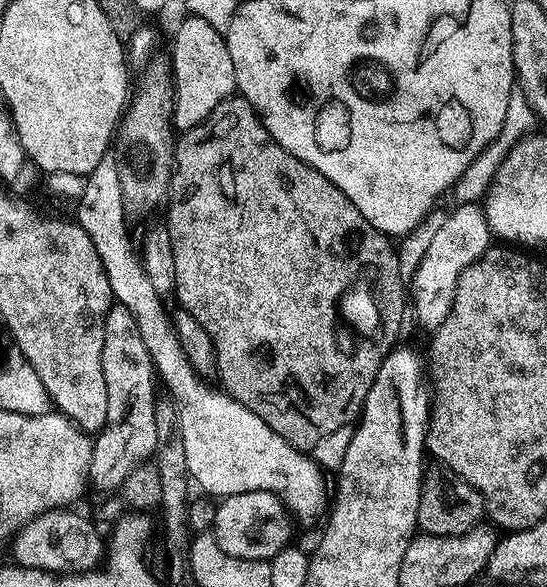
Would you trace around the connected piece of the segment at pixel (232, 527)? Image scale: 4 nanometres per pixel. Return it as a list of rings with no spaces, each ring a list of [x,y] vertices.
[[[246,491],[226,496],[215,511],[215,540],[229,557],[270,560],[292,542],[292,516],[279,496],[268,491]]]

